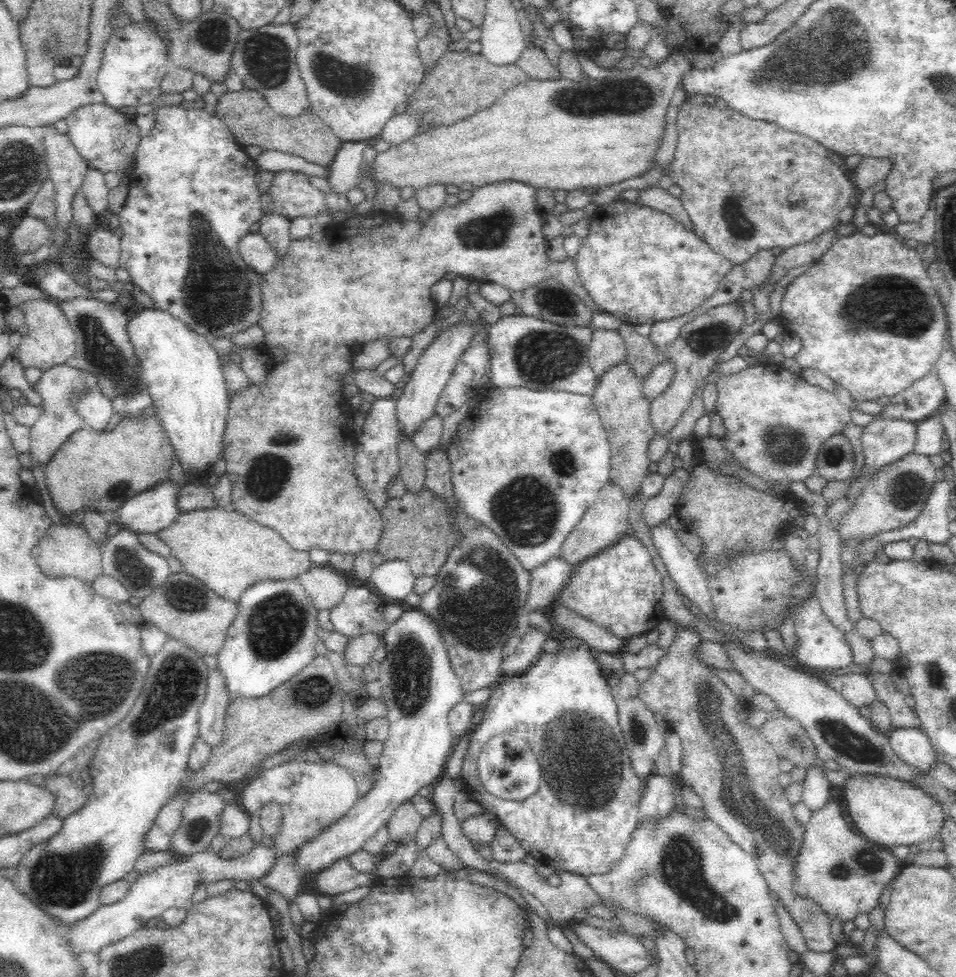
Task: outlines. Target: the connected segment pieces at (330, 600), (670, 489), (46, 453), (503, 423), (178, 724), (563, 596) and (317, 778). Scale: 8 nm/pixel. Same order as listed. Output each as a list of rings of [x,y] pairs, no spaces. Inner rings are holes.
[[[328,566],[313,567],[301,575],[300,582],[319,611],[332,610],[343,599],[352,583]]]
[[[677,466],[665,478],[662,491],[642,506],[642,520],[649,529],[664,523],[676,511],[682,490],[689,479],[689,472]]]
[[[66,364],[52,366],[48,370],[42,371],[39,381],[34,384],[36,392],[42,399],[42,414],[38,420],[30,427],[30,450],[25,459],[28,465],[45,467],[48,460],[54,456],[56,450],[68,440],[71,434],[77,430],[85,428],[83,418],[73,407],[73,398],[82,391],[93,389],[97,386],[98,379],[94,374],[80,368],[72,368]]]
[[[491,386],[482,394],[477,407],[462,420],[447,447],[447,457],[450,461],[451,481],[456,499],[461,504],[468,517],[474,518],[482,525],[492,530],[506,547],[520,561],[522,567],[530,572],[543,566],[548,560],[557,558],[564,539],[581,522],[588,508],[598,499],[600,490],[608,484],[611,471],[611,448],[607,432],[603,427],[600,415],[595,409],[591,396],[569,393],[561,390],[532,390],[526,387],[494,387]]]
[[[168,639],[162,650],[150,657],[150,666],[142,692],[139,694],[139,698],[135,700],[130,712],[116,726],[107,730],[107,733],[103,734],[99,740],[100,744],[97,746],[97,751],[86,768],[86,776],[93,785],[93,791],[88,796],[88,802],[84,804],[84,808],[80,808],[78,812],[74,812],[74,814],[70,814],[70,816],[63,819],[63,825],[60,826],[60,830],[54,836],[51,836],[45,842],[40,842],[40,844],[34,843],[32,848],[24,854],[18,866],[15,867],[16,874],[11,880],[14,886],[32,902],[35,902],[44,912],[47,912],[52,918],[55,918],[67,928],[79,920],[90,916],[100,906],[99,896],[101,890],[107,884],[119,881],[124,878],[125,874],[132,872],[137,858],[142,853],[148,851],[143,843],[144,833],[153,825],[157,812],[176,794],[179,786],[187,777],[185,772],[187,770],[187,758],[192,750],[192,743],[199,734],[199,710],[205,699],[208,675],[208,667],[199,654],[196,654],[191,648],[182,645],[176,639]]]
[[[631,530],[599,554],[574,566],[568,582],[560,591],[559,601],[568,610],[616,637],[632,640],[648,634],[666,619],[660,606],[662,597],[663,578],[642,541]]]
[[[289,760],[266,770],[262,777],[248,782],[235,797],[249,816],[268,801],[276,801],[282,811],[282,826],[275,840],[275,859],[297,849],[303,842],[317,837],[327,826],[342,818],[360,796],[355,780],[331,761]]]

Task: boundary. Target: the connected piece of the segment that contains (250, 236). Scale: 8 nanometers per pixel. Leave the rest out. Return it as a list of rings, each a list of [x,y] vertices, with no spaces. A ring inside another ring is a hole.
[[[248,233],[239,240],[239,253],[248,266],[260,275],[265,275],[275,267],[277,256],[272,245],[262,233]]]

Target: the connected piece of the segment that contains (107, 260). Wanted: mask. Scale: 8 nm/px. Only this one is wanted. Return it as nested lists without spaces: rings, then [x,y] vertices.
[[[109,227],[94,228],[89,232],[86,250],[89,258],[117,269],[120,267],[121,239]]]

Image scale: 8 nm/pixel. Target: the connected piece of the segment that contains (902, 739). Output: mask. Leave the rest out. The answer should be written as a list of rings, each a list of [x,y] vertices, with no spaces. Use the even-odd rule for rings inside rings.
[[[893,727],[887,735],[890,746],[900,760],[925,774],[936,766],[938,754],[922,729]]]

